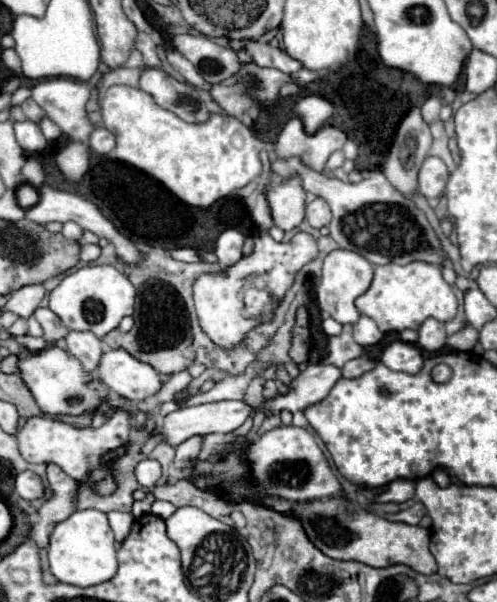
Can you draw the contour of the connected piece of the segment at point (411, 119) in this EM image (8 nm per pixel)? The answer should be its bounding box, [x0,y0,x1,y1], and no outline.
[383,108,431,194]

